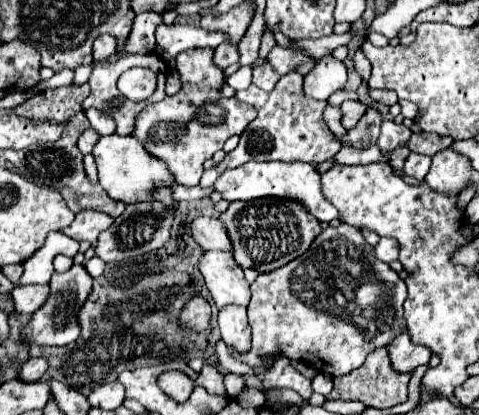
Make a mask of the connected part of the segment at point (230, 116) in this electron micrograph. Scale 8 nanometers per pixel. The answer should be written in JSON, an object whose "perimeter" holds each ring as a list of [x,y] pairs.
{"perimeter":[[[192,48],[192,50],[184,50],[176,56],[176,70],[180,74],[182,80],[182,90],[174,96],[168,96],[160,102],[148,104],[136,118],[136,126],[132,136],[138,138],[144,148],[148,150],[148,154],[152,154],[154,158],[160,158],[166,162],[168,172],[174,176],[174,180],[182,186],[198,186],[200,176],[204,172],[202,164],[212,158],[214,152],[222,150],[224,142],[230,136],[240,136],[244,132],[244,128],[256,118],[256,110],[250,104],[242,104],[236,98],[222,98],[218,94],[218,88],[224,84],[224,74],[220,68],[216,68],[212,64],[212,48]]]}

